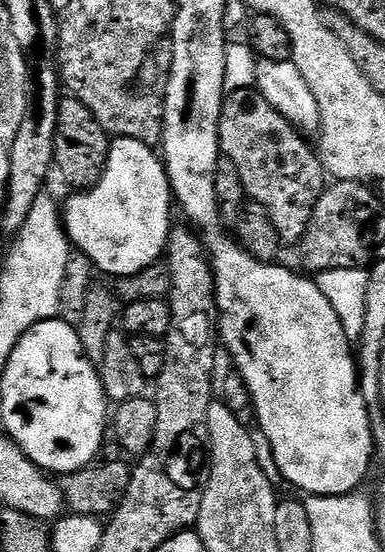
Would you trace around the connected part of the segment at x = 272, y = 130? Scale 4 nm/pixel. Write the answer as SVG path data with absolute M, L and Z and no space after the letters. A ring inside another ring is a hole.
M240 88L226 95L225 105L221 107L219 134L221 151L238 168L246 197L252 203L262 204L267 214L271 214L282 245L296 245L305 237L305 231L311 222L311 214L319 202L321 193L327 187L327 173L314 145L312 148L305 141L308 139L294 128L291 122L287 122L287 118L283 118L283 114L279 114L279 110L275 110L275 106L267 102L267 98L263 98L261 93L253 88Z

